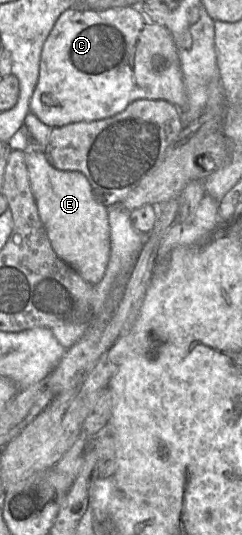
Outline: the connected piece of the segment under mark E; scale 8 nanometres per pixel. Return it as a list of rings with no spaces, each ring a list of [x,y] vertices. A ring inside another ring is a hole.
[[[44,151],[24,152],[38,213],[53,251],[83,280],[98,284],[105,274],[109,260],[109,208],[96,199],[88,179],[82,173],[55,168]]]

